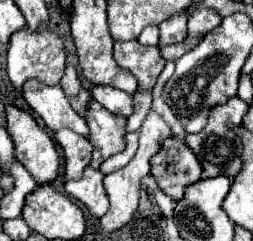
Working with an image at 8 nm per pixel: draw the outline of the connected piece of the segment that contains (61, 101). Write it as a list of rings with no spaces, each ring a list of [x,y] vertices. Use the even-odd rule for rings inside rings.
[[[31,78],[23,84],[23,98],[31,106],[31,110],[41,116],[41,120],[51,132],[55,132],[55,128],[65,126],[81,136],[89,134],[85,120],[71,108],[59,84],[49,86],[37,78]]]

